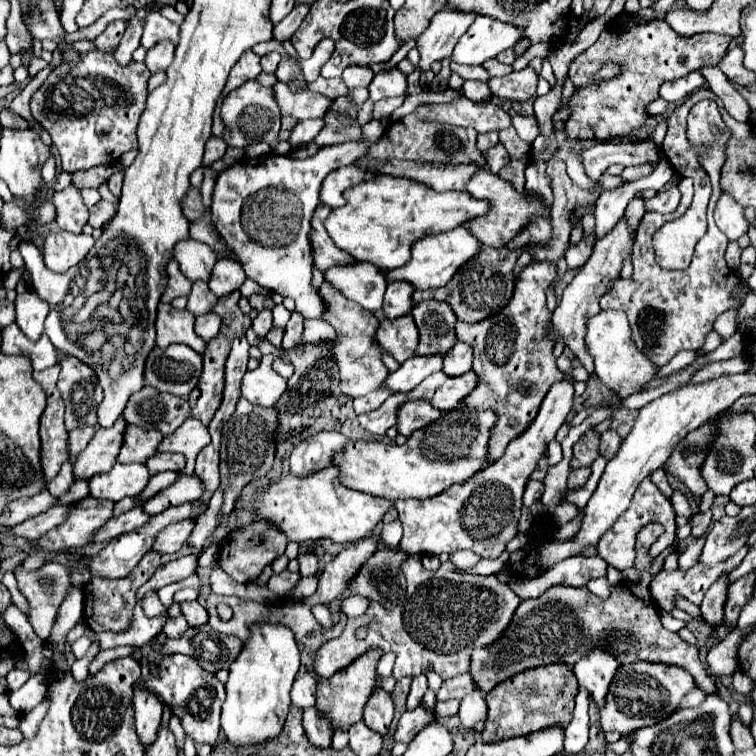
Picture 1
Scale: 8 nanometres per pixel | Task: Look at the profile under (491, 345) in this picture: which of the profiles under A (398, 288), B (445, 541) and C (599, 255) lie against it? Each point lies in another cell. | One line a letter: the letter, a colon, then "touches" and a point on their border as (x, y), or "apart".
A: apart
B: touches (533, 419)
C: touches (550, 328)

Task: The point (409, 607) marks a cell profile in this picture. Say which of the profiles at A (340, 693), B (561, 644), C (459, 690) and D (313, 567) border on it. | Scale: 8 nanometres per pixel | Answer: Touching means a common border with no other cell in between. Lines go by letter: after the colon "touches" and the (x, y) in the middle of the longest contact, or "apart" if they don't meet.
A: touches (351, 662)
B: touches (493, 641)
C: touches (455, 676)
D: apart

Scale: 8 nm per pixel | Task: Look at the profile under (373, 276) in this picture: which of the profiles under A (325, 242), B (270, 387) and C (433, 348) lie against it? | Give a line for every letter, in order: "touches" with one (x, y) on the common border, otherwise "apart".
A: touches (340, 265)
B: apart
C: apart

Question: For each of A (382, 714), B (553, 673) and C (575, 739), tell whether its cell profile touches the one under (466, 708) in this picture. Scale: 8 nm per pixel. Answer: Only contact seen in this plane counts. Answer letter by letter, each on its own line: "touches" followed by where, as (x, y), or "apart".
A: apart
B: touches (486, 707)
C: apart

